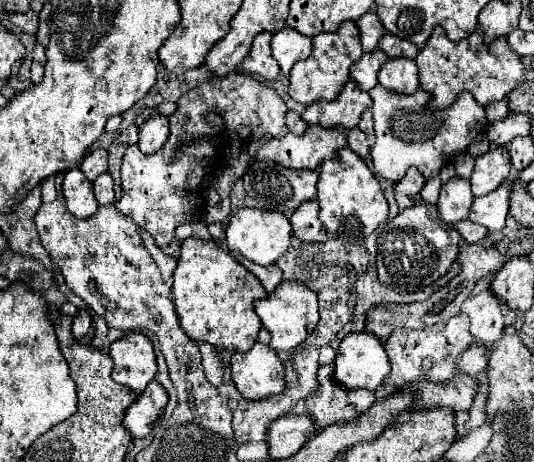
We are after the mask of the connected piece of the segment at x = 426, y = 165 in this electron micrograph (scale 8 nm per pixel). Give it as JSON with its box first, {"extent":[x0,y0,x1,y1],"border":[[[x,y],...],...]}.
{"extent":[368,84,486,182],"border":[[[376,84],[368,94],[372,98],[376,132],[376,144],[370,154],[376,174],[388,182],[402,180],[410,166],[416,166],[424,178],[438,176],[440,168],[448,164],[454,154],[466,152],[468,144],[486,130],[484,106],[480,106],[468,92],[460,92],[450,108],[440,110],[440,116],[436,116],[434,108],[428,106],[430,94],[424,90],[396,94]]]}

